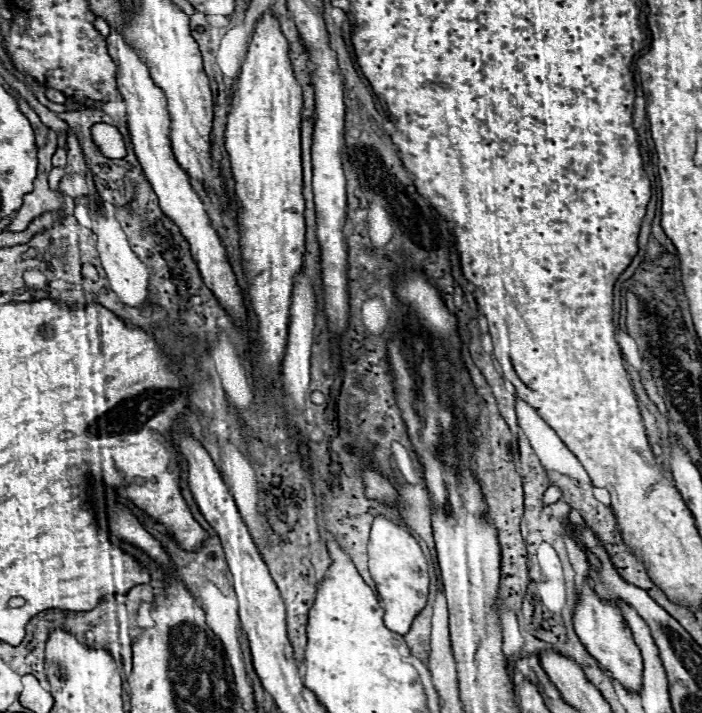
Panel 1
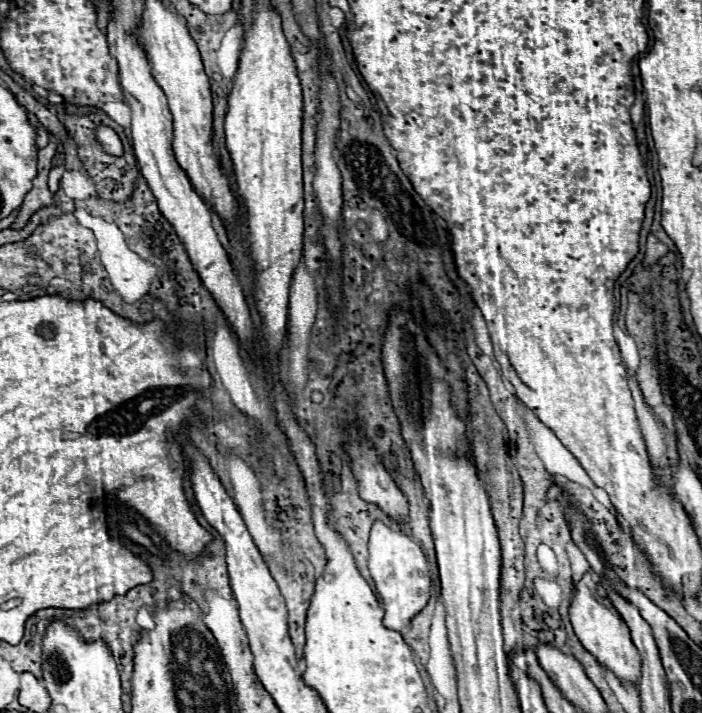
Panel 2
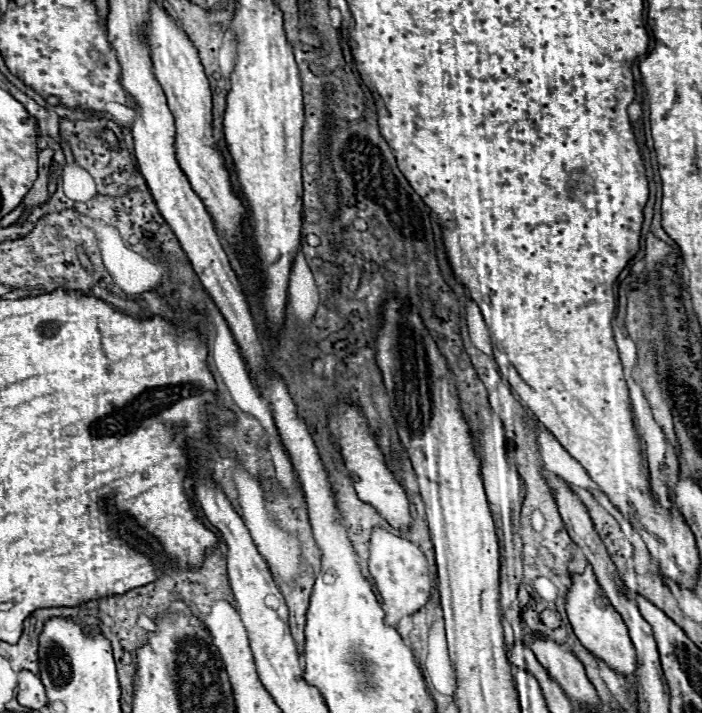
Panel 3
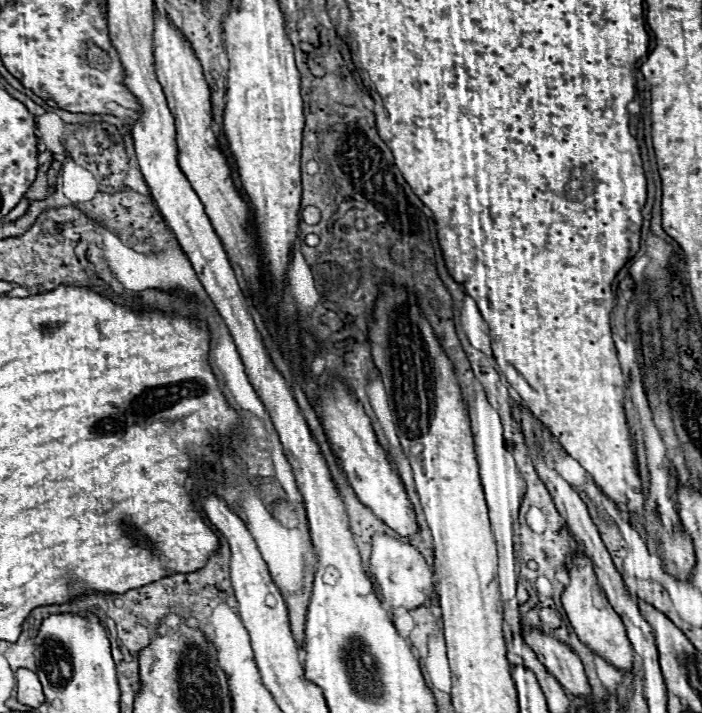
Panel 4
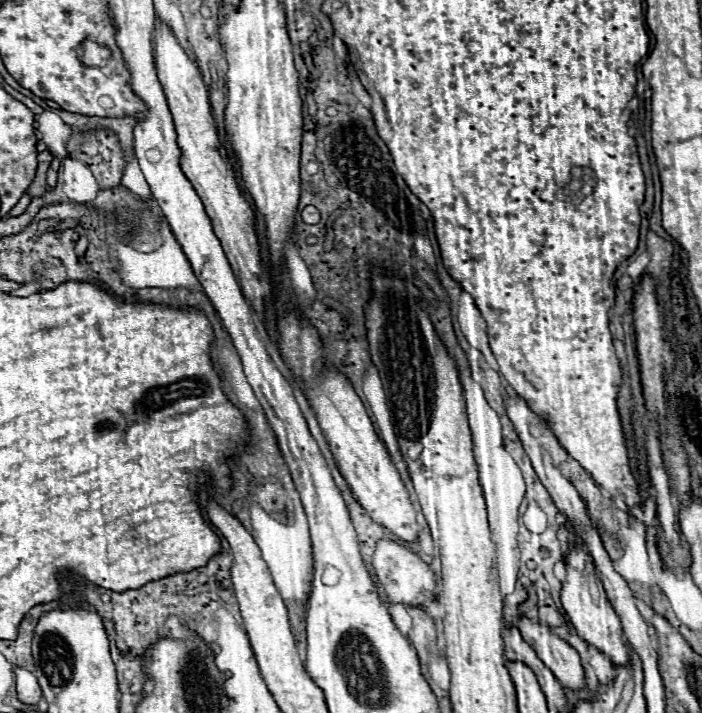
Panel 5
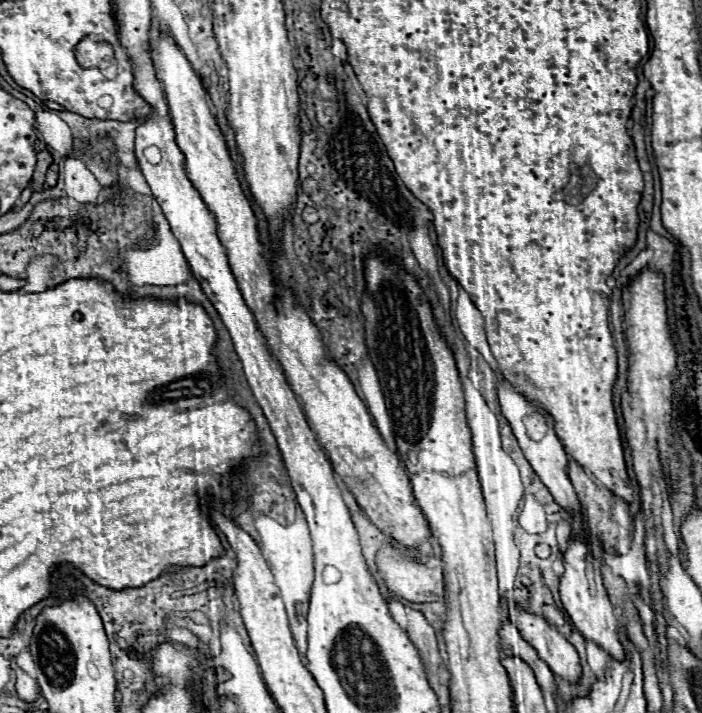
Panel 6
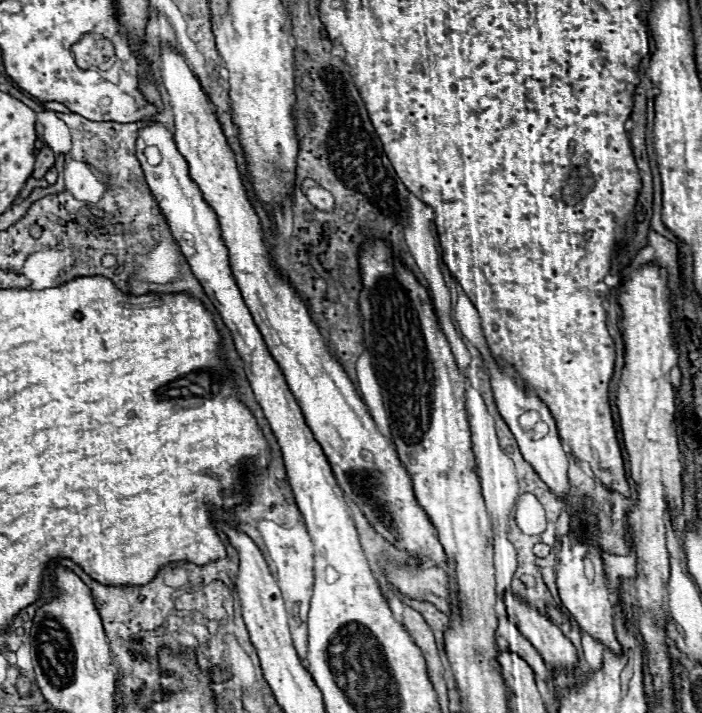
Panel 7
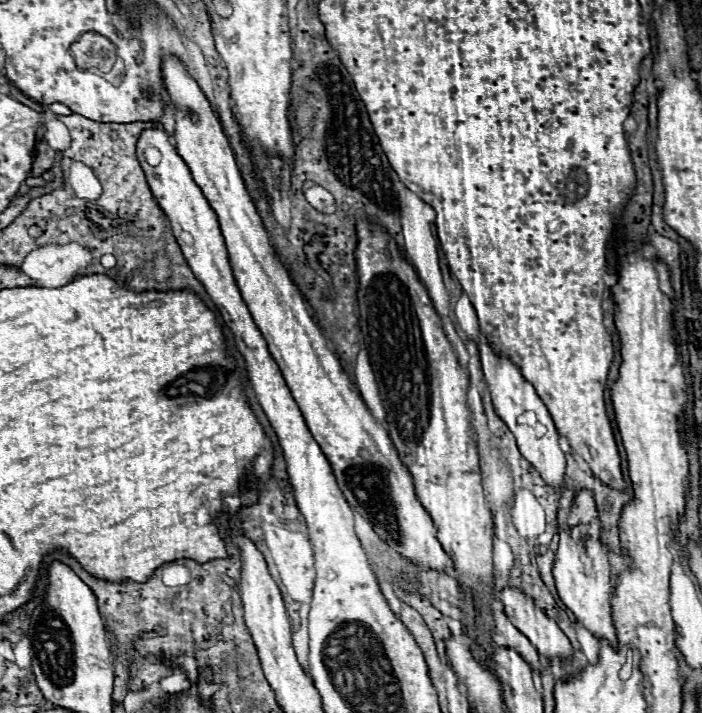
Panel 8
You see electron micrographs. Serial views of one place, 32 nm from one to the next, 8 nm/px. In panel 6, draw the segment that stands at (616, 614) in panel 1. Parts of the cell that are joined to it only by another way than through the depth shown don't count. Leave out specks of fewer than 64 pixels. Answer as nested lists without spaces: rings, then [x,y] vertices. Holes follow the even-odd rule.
[[[568,540],[562,562],[564,562],[564,574],[560,578],[560,600],[572,624],[578,628],[578,632],[584,638],[592,640],[604,652],[608,652],[608,656],[622,662],[626,658],[626,652],[618,638],[618,620],[614,616],[614,606],[610,604],[606,588],[602,584],[600,566],[596,558],[590,554],[586,544],[576,544],[576,540]]]

